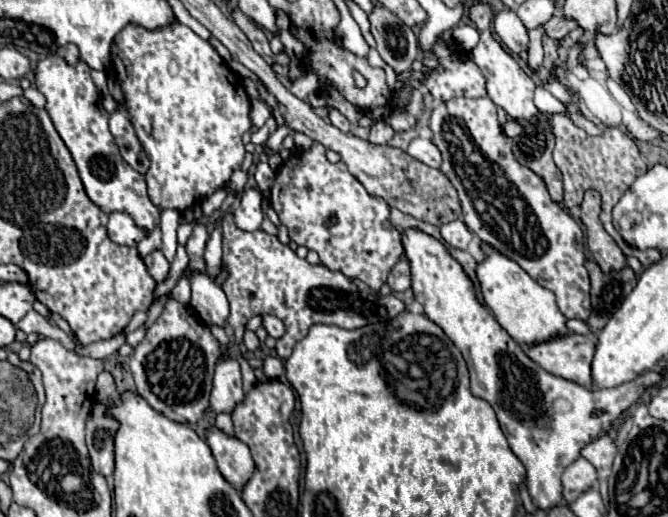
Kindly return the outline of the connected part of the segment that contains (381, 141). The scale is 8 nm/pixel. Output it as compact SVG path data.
M380 119L370 127L370 139L368 141L376 143L376 145L386 145L392 137L394 137L394 129L388 125L386 119Z

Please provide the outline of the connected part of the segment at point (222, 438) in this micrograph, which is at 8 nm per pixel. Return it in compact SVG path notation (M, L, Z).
M210 427L206 431L206 437L222 477L236 491L242 491L246 479L250 479L250 475L254 473L254 459L250 455L250 449L236 437L228 437L216 427Z

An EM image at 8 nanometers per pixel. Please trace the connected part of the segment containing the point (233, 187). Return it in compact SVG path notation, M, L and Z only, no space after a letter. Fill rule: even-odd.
M240 169L234 171L232 177L230 177L230 187L228 187L228 191L234 191L234 193L238 195L238 193L244 191L244 185L246 185L246 173L240 171Z

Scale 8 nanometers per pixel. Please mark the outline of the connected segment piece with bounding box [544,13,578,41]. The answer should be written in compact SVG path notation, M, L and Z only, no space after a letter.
M556 13L552 15L548 21L546 21L546 33L550 35L550 39L562 39L568 31L572 31L578 23L574 23L574 19L566 19L562 13Z

